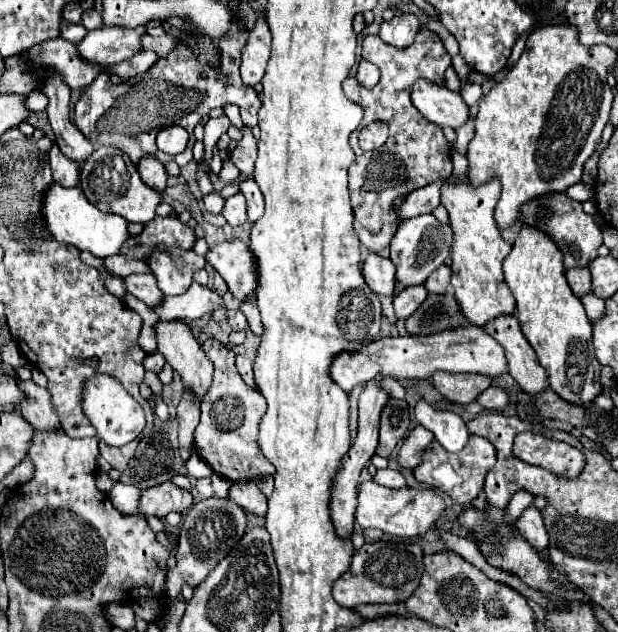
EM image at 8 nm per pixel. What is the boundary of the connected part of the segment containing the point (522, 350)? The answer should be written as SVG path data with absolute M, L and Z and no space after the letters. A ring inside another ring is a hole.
M500 316L484 326L484 332L492 334L504 350L510 366L510 376L520 384L520 388L536 396L540 390L548 388L548 372L536 362L536 352L524 338L520 324L514 316Z

